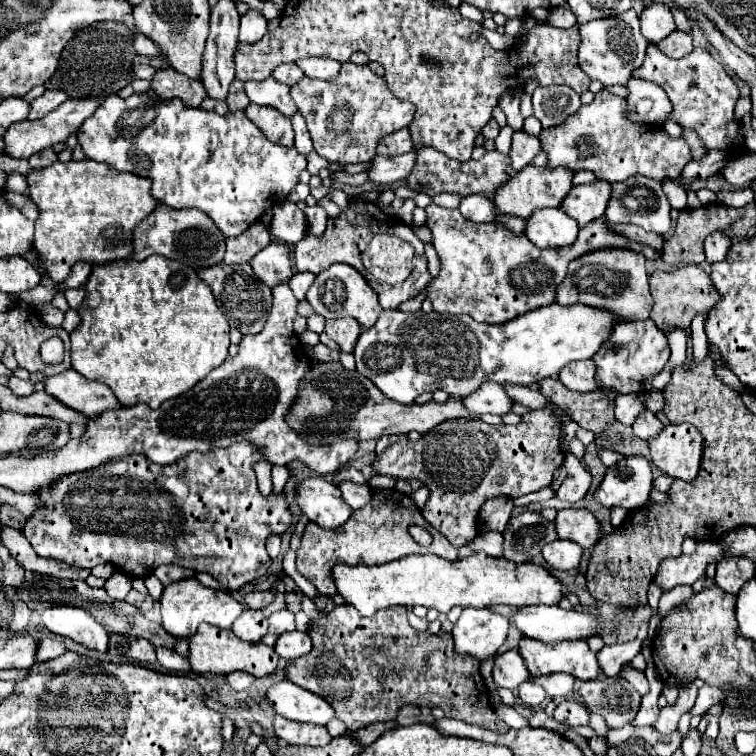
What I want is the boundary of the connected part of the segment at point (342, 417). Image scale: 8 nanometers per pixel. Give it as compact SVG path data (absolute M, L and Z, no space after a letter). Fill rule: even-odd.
M321 363L311 365L311 371L305 375L297 403L291 409L289 425L299 431L299 435L309 443L327 445L339 439L379 439L383 435L397 435L397 433L409 433L419 431L427 433L433 427L437 427L443 421L451 419L477 419L477 415L471 415L463 407L461 399L449 397L445 403L429 401L425 405L401 405L391 399L387 399L367 377L359 375L357 371L343 369L341 363Z

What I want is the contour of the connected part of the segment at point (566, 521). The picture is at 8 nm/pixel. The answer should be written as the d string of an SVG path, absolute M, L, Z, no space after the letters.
M575 507L561 509L553 519L553 523L557 539L579 543L583 549L593 547L601 537L599 523L589 509L575 509Z

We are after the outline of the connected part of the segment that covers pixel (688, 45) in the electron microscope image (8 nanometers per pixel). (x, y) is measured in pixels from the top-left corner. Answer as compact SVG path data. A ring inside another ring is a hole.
M673 31L669 37L665 37L663 41L657 43L659 51L665 53L667 57L671 59L681 59L685 57L687 53L693 51L693 37L689 33L683 33L683 31Z

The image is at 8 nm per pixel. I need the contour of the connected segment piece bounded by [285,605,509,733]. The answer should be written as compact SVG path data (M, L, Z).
M343 605L333 613L309 629L313 649L309 655L289 661L285 667L285 677L291 683L323 697L333 707L335 717L341 719L349 731L375 721L393 721L403 705L431 709L441 707L451 719L461 719L465 723L473 723L499 733L509 731L509 725L499 721L495 711L489 707L489 693L479 673L477 661L469 655L457 655L453 651L453 639L449 633L431 635L415 631L407 621L405 607L389 607L387 611L377 611L371 619L359 615L359 611L355 611L355 607L351 605Z

